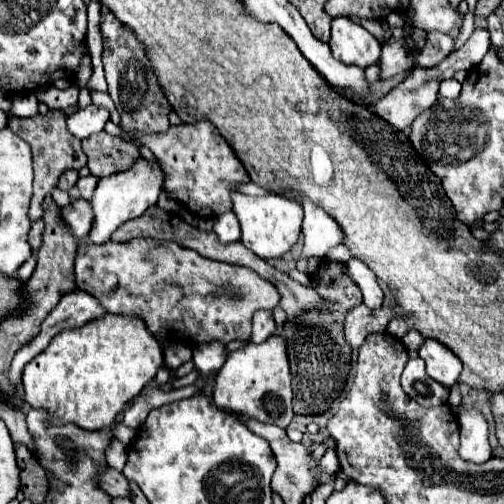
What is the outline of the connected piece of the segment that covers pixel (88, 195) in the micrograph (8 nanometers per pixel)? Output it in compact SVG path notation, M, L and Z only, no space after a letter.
M89 174L89 176L85 176L85 178L79 178L77 188L79 188L79 192L81 192L81 198L91 200L91 198L93 198L93 192L95 192L95 188L97 188L97 182L99 182L99 178L93 176L93 174Z

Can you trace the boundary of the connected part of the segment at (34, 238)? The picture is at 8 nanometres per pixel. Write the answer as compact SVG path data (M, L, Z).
M39 218L37 222L33 222L31 232L29 232L29 244L31 244L33 252L37 252L37 250L39 250L39 246L41 246L41 236L43 236L43 230L45 230L45 224L43 224L43 220L41 220L41 218Z

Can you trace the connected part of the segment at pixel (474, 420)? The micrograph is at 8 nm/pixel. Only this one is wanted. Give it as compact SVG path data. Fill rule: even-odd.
M465 408L459 412L459 456L473 464L483 464L491 458L487 440L487 422L479 410Z

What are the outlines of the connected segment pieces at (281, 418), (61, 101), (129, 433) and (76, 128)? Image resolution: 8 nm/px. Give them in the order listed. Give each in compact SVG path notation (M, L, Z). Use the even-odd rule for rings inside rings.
M273 334L263 344L247 344L241 350L229 352L227 362L219 370L213 388L213 400L219 408L229 414L239 414L241 418L255 418L259 422L275 424L287 428L293 420L291 408L291 374L287 362L287 350L281 336Z
M49 84L49 86L43 86L37 90L37 100L45 102L49 108L57 108L57 110L65 110L69 106L75 106L77 96L79 96L77 86L69 86L67 90L57 90Z
M119 424L119 426L115 426L117 430L113 430L113 436L119 440L119 442L123 442L125 446L129 446L131 442L133 442L133 438L135 438L135 430L133 428L129 428L129 426L125 426L125 424Z
M89 104L85 110L79 110L67 118L67 128L77 138L89 138L95 132L101 132L105 122L109 120L109 110Z

